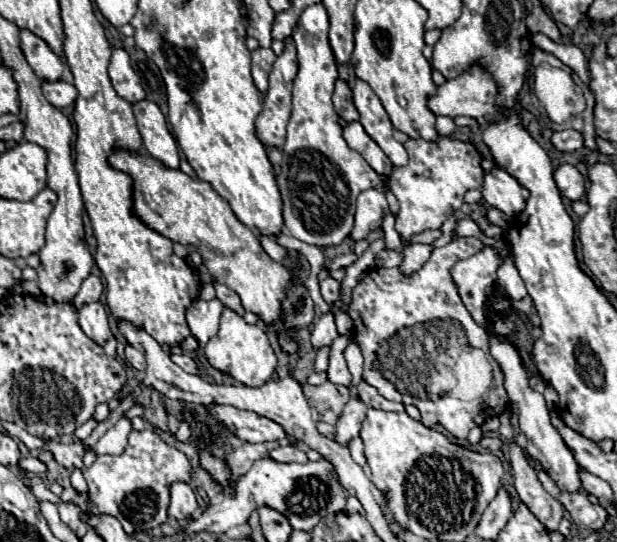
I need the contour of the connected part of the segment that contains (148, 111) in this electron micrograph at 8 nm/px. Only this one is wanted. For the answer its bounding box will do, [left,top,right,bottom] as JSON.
[133,101,179,169]

